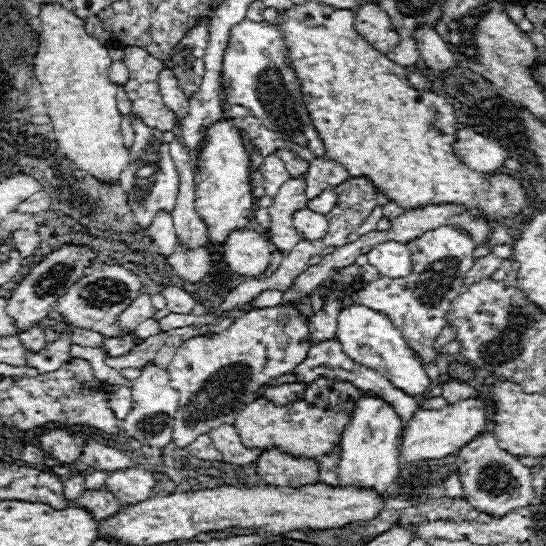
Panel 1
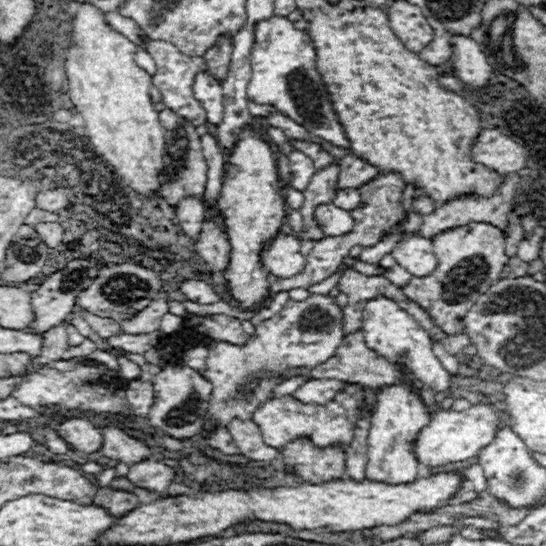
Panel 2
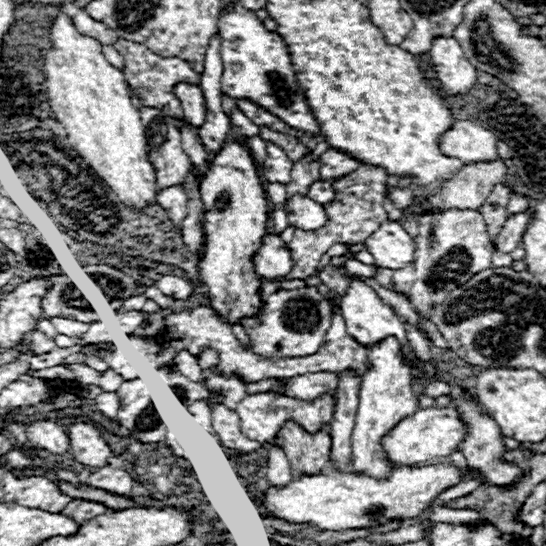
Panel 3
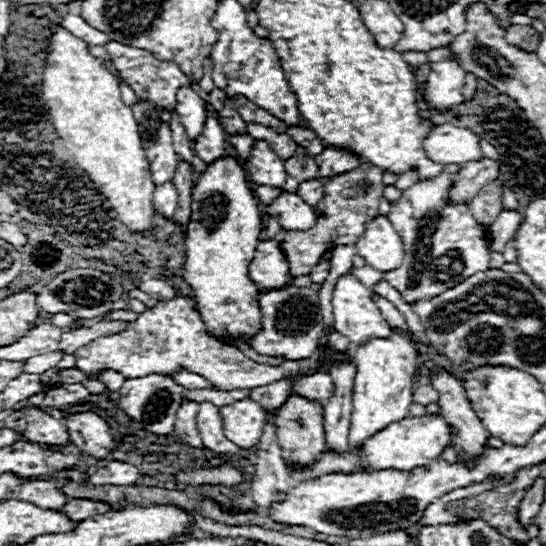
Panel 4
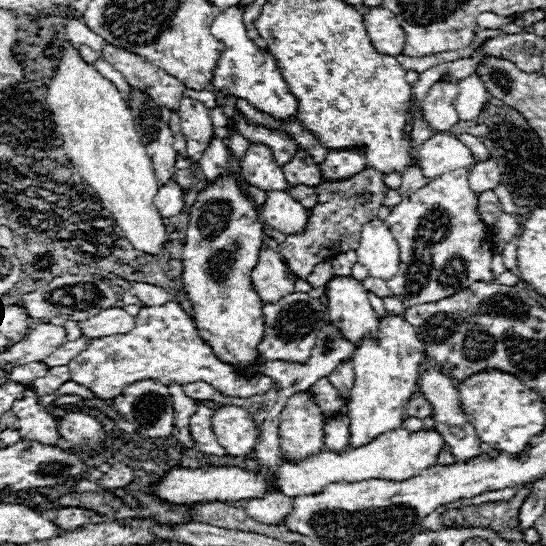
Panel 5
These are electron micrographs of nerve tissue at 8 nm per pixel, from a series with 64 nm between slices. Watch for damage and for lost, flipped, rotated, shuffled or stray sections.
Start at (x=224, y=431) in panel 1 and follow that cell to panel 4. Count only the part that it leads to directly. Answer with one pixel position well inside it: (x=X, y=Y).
(x=210, y=422)

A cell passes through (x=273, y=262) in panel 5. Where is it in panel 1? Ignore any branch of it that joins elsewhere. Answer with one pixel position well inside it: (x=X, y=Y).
(x=246, y=253)

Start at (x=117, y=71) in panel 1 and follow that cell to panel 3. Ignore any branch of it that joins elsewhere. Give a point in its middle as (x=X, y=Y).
(x=112, y=54)

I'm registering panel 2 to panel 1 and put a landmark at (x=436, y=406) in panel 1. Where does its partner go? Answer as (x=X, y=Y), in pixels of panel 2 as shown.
(x=461, y=407)

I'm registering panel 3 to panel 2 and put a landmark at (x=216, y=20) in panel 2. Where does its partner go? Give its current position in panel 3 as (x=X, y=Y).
(x=188, y=21)

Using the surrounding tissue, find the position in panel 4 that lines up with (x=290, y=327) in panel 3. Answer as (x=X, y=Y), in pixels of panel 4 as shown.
(x=281, y=332)

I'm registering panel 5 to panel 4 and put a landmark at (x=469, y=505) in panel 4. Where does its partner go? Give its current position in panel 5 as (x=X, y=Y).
(x=465, y=516)

